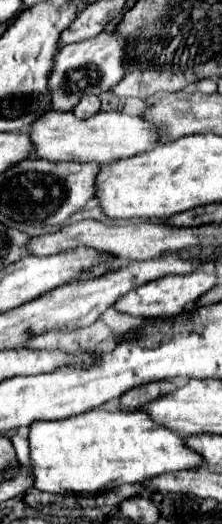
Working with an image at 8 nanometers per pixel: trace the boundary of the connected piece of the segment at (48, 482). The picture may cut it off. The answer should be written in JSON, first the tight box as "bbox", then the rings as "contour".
{"bbox":[30,409,202,495],"contour":[[[92,409],[88,413],[64,419],[64,421],[36,421],[30,425],[30,467],[34,477],[34,487],[38,491],[60,493],[60,495],[96,495],[104,489],[114,489],[114,485],[142,483],[148,477],[192,469],[202,465],[200,455],[192,453],[180,435],[156,425],[142,411],[118,411],[108,413],[104,409]]]}

